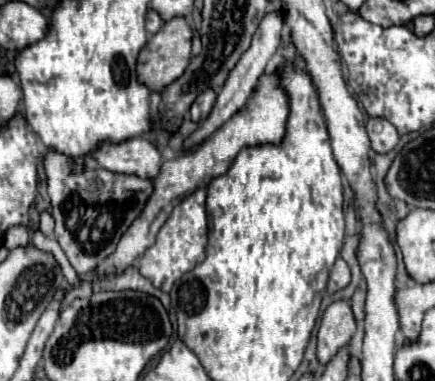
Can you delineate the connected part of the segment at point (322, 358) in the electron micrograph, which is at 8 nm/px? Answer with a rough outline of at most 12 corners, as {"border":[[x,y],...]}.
{"border":[[334,301],[318,329],[318,361],[326,365],[356,333],[348,301]]}

